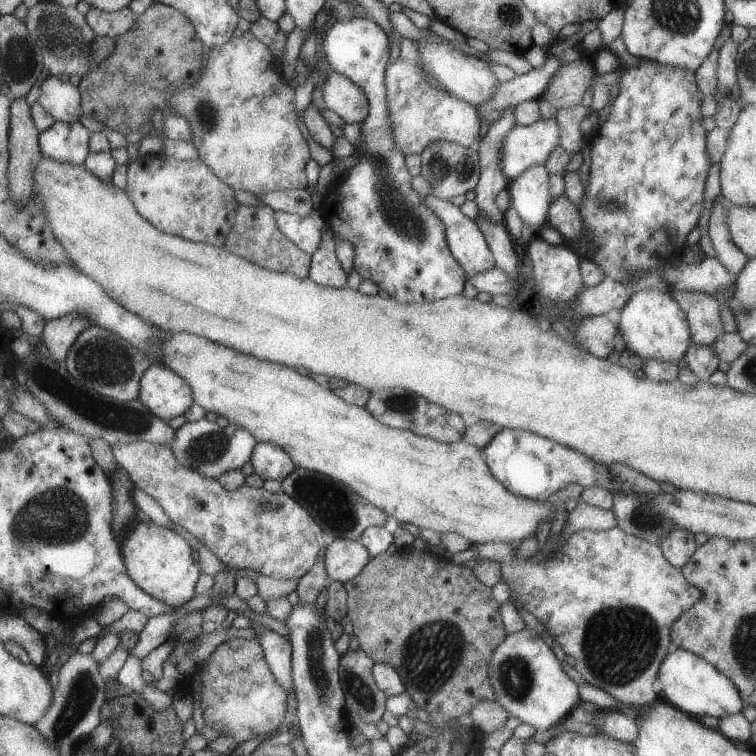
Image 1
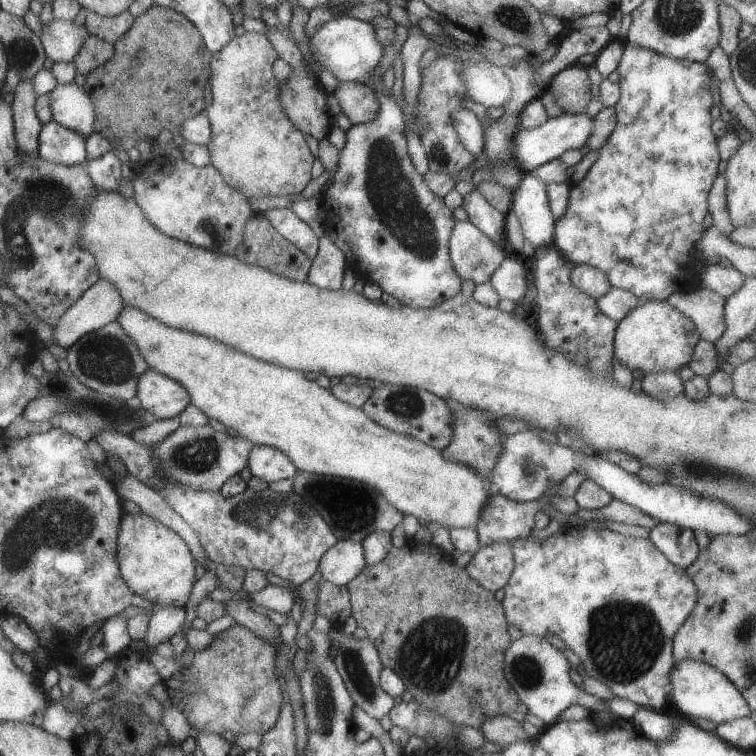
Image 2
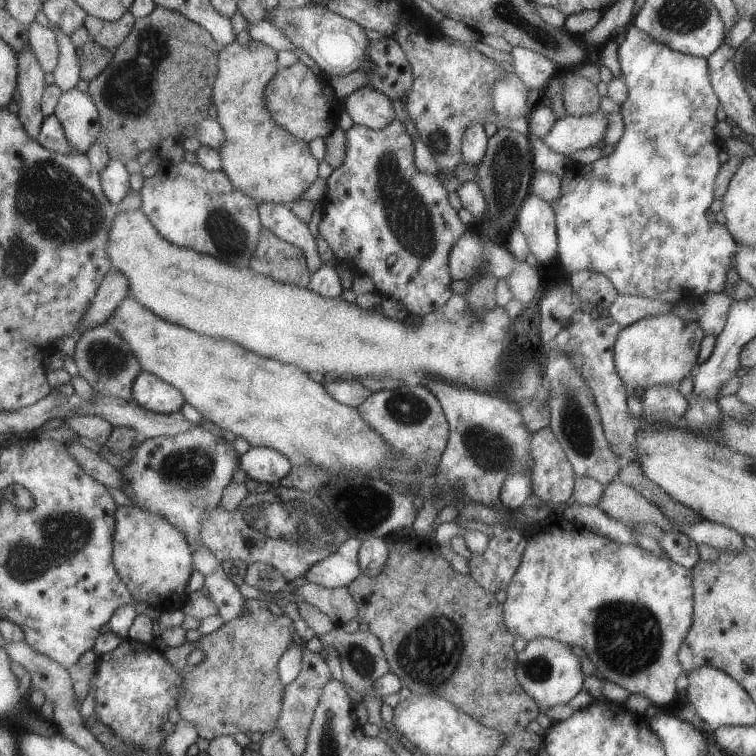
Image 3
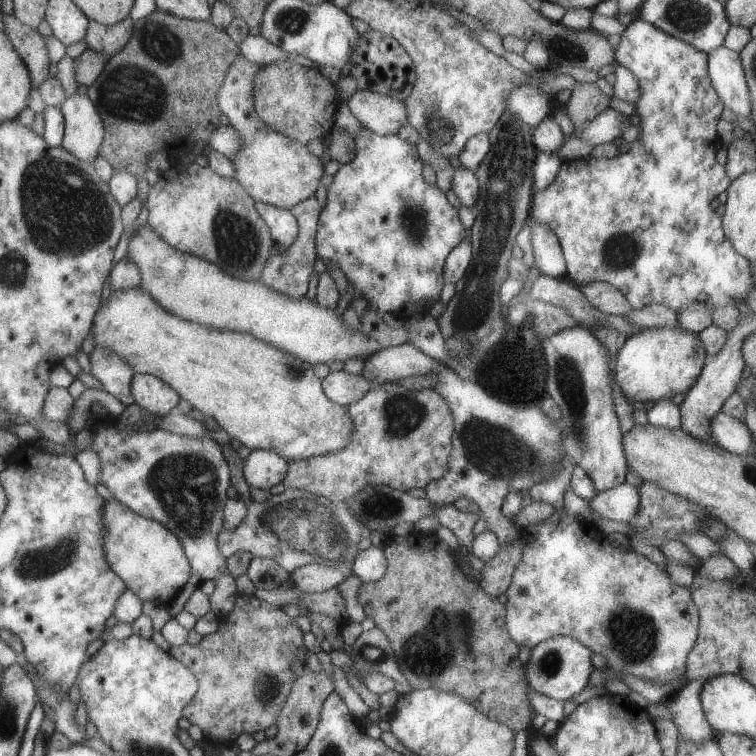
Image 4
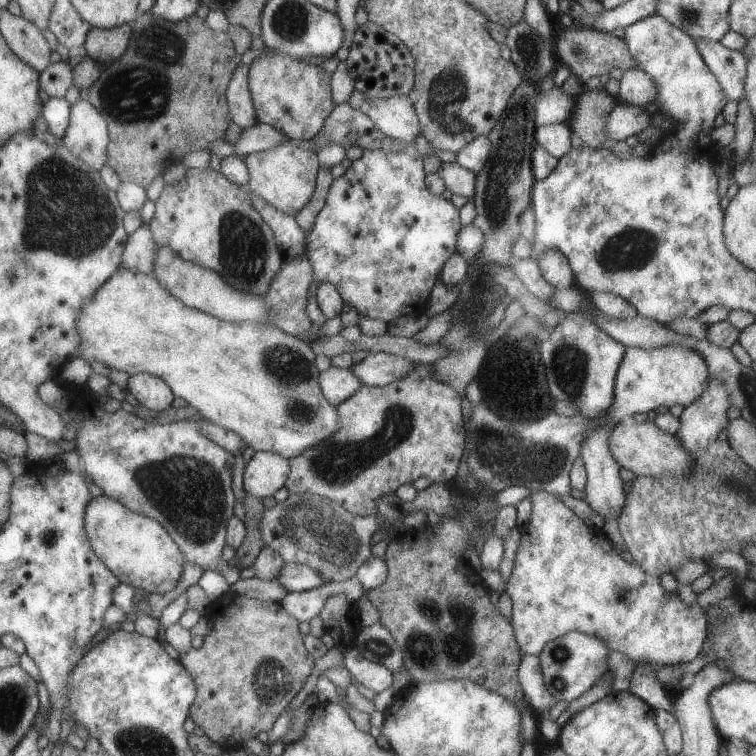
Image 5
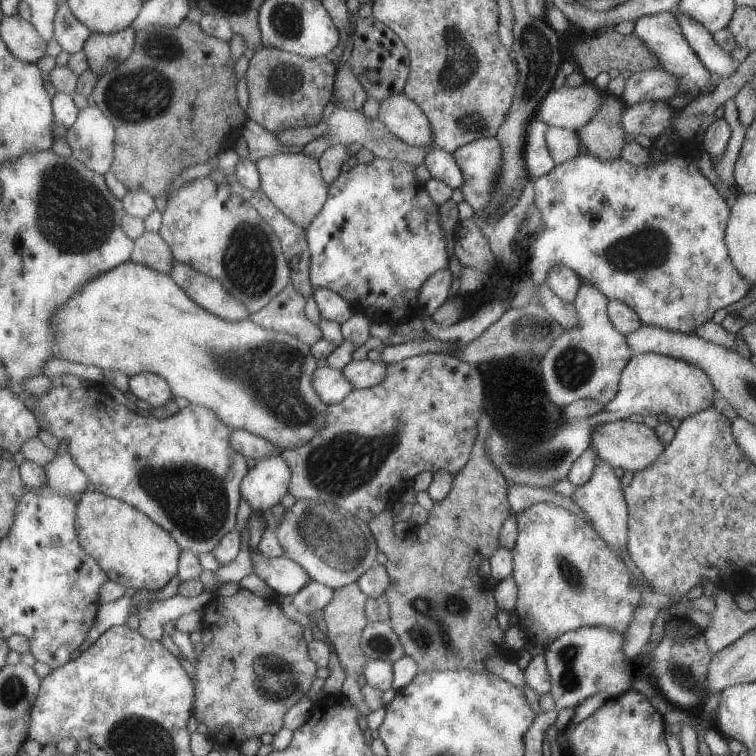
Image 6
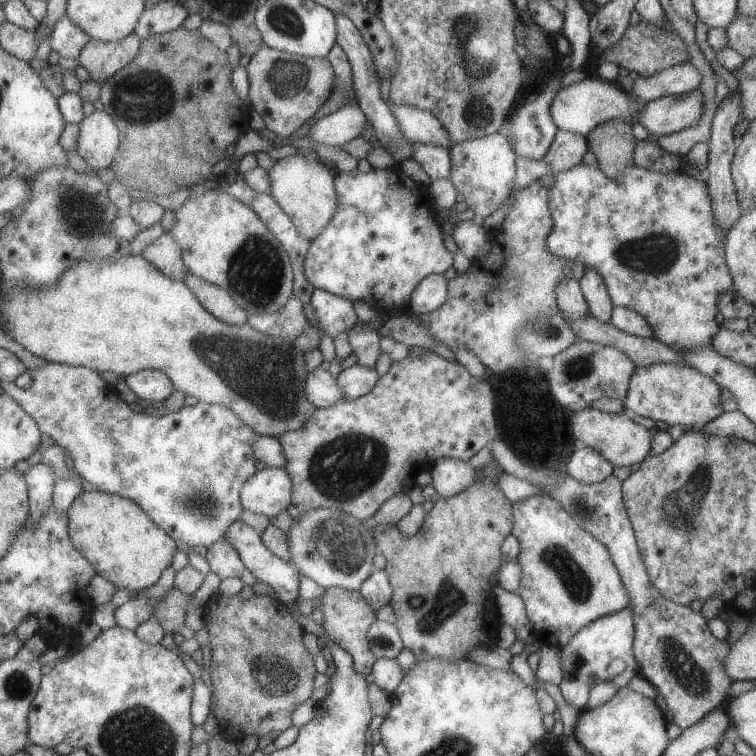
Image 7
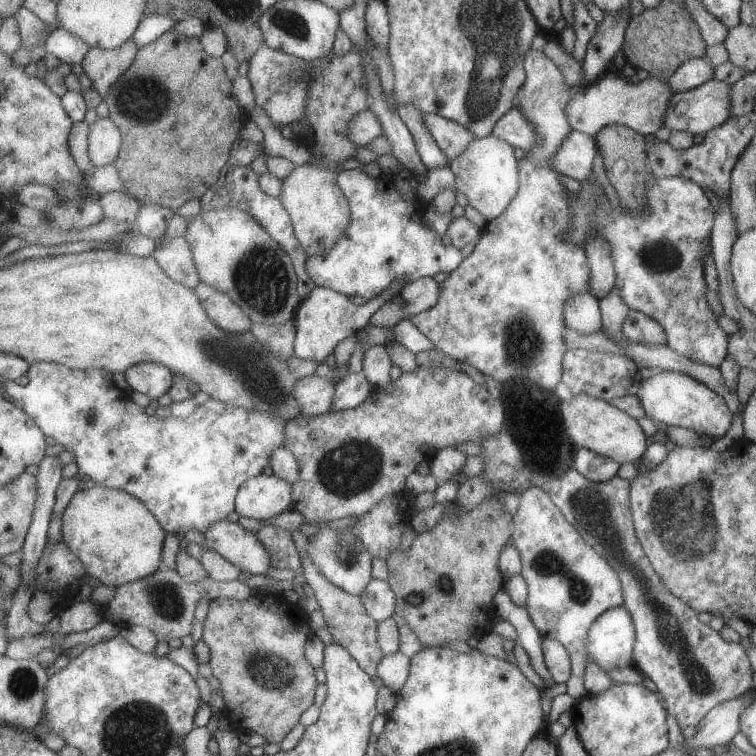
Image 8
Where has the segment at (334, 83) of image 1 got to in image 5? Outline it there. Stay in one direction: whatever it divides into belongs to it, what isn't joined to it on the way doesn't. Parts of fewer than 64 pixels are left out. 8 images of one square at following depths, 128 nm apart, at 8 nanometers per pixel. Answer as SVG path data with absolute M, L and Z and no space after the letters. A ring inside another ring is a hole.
M355 88L346 102L352 108L365 112L376 123L380 131L386 136L395 138L397 141L414 145L416 137L421 134L421 124L416 109L414 108L413 102L407 96L371 99L362 91Z

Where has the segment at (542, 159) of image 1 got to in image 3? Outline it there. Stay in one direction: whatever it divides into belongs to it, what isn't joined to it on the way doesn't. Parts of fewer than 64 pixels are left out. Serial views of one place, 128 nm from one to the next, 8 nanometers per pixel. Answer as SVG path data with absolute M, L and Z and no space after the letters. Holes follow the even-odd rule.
M602 110L591 115L558 119L542 139L553 151L570 156L574 151L593 147L604 138L608 128L608 113Z

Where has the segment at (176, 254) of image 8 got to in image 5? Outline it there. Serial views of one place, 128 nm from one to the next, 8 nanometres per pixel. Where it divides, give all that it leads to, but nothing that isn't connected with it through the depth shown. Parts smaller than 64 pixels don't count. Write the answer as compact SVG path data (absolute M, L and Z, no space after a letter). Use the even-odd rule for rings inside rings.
M143 224L128 237L122 267L137 273L152 273L155 269L158 247L149 225Z

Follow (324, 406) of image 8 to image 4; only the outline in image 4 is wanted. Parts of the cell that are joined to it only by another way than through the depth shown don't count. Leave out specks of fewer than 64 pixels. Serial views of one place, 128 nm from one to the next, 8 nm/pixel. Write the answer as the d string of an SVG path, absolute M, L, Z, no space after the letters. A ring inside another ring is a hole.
M345 368L329 373L321 385L326 396L343 407L356 402L373 387L360 373Z

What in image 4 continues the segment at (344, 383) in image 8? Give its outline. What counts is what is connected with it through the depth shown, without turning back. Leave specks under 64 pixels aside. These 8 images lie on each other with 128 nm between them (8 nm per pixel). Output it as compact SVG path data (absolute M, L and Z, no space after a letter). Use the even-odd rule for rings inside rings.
M408 342L385 349L376 348L376 352L370 355L360 367L359 373L373 387L381 386L390 381L398 381L400 378L408 378L411 374L416 376L432 375L435 378L434 391L438 391L449 402L455 431L452 437L453 449L449 458L449 471L441 479L431 480L423 488L425 494L434 506L454 503L456 499L466 496L480 506L480 514L486 518L487 529L496 534L502 547L511 543L506 540L517 540L520 536L519 527L501 512L502 503L510 491L516 493L529 489L531 486L551 479L559 472L563 457L567 456L567 452L557 421L544 414L540 408L518 408L518 406L512 406L512 404L506 404L502 400L494 398L480 384L476 384L474 381L461 380L456 372L446 368L436 359Z

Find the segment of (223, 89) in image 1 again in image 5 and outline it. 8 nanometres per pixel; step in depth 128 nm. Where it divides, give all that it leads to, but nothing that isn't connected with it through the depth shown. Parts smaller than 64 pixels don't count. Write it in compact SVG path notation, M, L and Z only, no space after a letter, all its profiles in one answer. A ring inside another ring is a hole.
M249 65L237 68L227 88L227 101L233 121L242 129L259 123L249 89ZM288 140L273 149L250 153L245 161L250 175L248 190L254 191L268 204L295 218L311 201L317 185L317 174L321 168L316 151L304 149L299 143Z

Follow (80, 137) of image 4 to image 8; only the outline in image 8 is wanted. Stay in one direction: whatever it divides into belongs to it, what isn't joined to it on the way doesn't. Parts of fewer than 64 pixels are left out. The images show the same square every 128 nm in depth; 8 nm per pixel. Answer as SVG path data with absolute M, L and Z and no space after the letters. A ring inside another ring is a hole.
M99 117L89 125L89 157L95 167L113 164L118 158L122 137L118 125L110 118Z

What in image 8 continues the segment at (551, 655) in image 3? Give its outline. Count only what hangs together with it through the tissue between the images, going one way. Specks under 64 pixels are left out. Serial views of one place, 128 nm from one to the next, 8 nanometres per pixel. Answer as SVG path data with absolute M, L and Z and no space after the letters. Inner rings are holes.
M624 606L605 610L592 624L587 641L586 657L590 661L596 661L601 669L605 671L630 666L633 664L633 648L636 640L636 629L632 615Z

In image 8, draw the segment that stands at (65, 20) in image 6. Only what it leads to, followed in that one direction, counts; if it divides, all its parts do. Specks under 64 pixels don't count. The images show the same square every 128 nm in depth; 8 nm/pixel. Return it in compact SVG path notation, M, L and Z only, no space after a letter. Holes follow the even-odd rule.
M58 26L45 40L46 52L73 66L80 64L90 47L76 36L69 33L64 27Z

